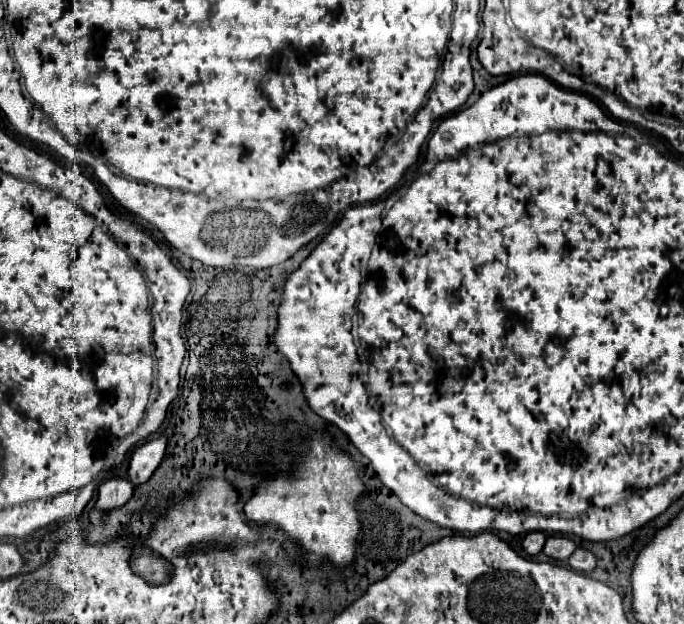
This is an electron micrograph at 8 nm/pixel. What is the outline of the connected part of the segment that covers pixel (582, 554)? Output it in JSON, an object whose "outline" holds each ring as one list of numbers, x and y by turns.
{"outline":[[575,549,573,557,569,557,569,565,575,571,591,573,595,569,595,555,591,551,587,551,587,549]]}

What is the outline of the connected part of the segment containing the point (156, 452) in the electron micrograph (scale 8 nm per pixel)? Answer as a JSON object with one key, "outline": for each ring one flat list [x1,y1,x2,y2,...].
{"outline":[[161,435,133,449,129,461,129,479,133,485,149,481,149,477,155,473,165,455,165,447,167,447,167,437]]}

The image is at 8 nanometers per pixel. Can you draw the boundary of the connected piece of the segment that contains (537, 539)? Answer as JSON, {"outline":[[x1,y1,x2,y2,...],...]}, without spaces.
{"outline":[[533,531,533,533,527,533,525,539,523,539,523,549,529,553,529,555,537,555,541,549,543,549,543,543,545,543,547,535,541,533,541,531]]}

